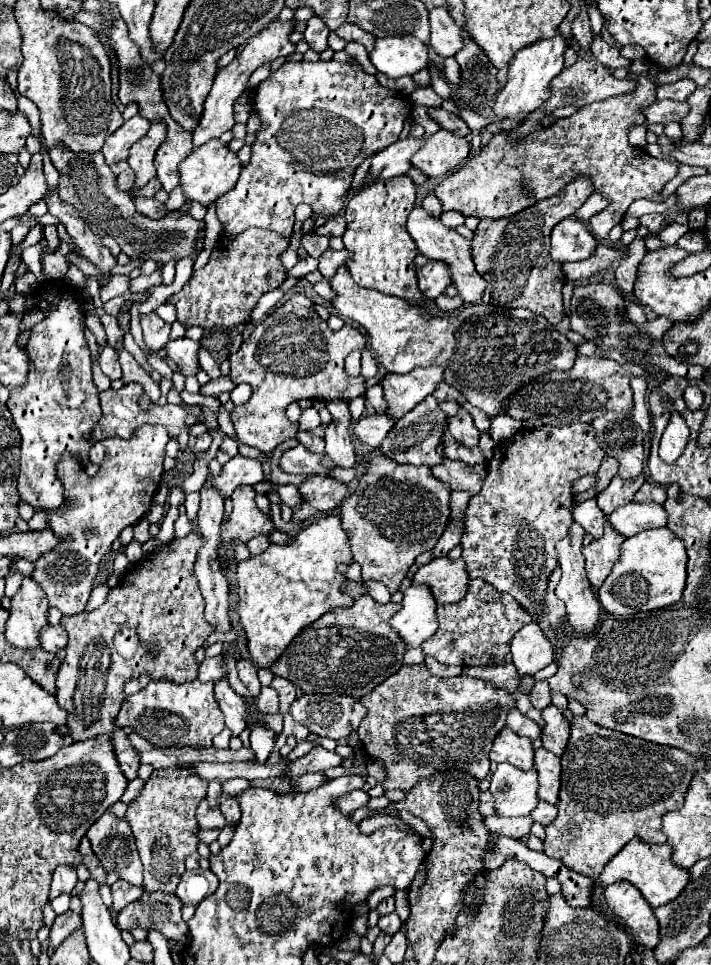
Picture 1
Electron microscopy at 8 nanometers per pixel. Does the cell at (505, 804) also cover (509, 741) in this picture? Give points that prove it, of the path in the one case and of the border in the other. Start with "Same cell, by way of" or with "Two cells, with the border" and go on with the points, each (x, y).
Two cells, with the border (498, 765), (508, 763), (525, 771), (530, 770), (535, 765)

